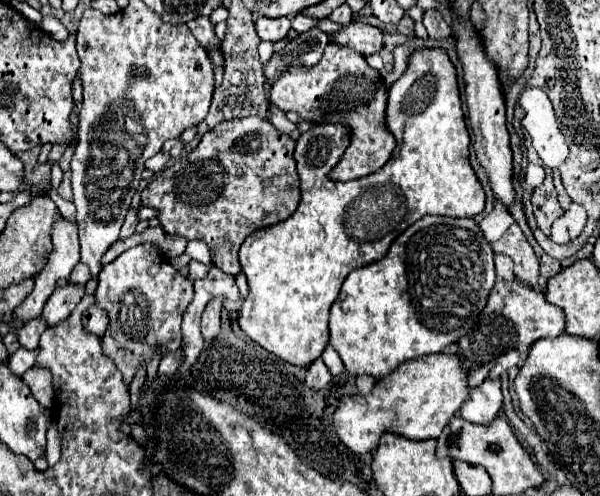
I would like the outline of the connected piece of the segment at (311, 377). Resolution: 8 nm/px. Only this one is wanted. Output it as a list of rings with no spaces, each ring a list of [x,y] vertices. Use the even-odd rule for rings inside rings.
[[[322,358],[314,360],[310,366],[308,366],[308,372],[306,372],[306,386],[312,388],[312,390],[320,390],[324,388],[328,382],[330,382],[330,372],[328,368],[324,366]]]

